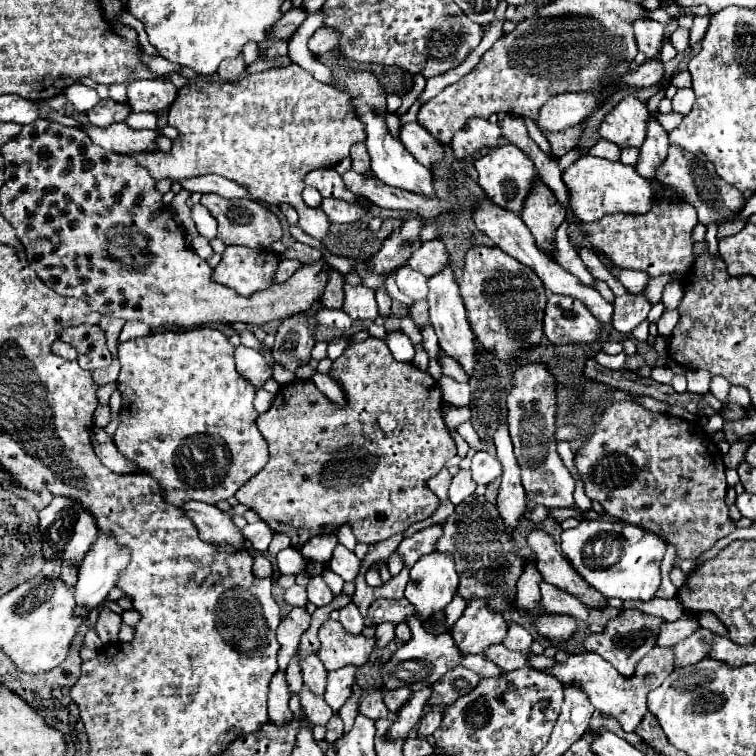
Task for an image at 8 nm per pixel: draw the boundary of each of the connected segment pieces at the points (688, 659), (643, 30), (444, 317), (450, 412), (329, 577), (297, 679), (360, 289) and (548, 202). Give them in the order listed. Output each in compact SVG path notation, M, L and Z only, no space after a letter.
M699 628L689 640L683 640L679 642L673 650L675 650L675 666L687 666L687 664L695 664L699 660L703 660L711 648L711 642L713 642L715 634L705 630L705 628Z
M655 20L635 22L635 40L637 40L639 50L647 56L647 60L657 58L657 54L661 50L663 32L665 32L665 28Z
M447 264L441 272L433 274L429 280L429 296L427 296L427 302L429 302L429 314L431 314L431 324L435 328L435 334L439 338L439 346L451 356L455 358L465 370L467 374L473 372L473 366L475 366L475 336L471 332L471 326L469 326L469 320L467 320L467 310L465 310L465 304L463 304L463 298L459 294L459 284L455 282L455 272L451 268L451 264Z
M443 403L441 408L442 418L450 432L456 432L456 427L470 420L471 411L469 408L455 408Z
M327 572L327 574L323 574L323 580L327 582L327 586L337 594L337 592L341 592L343 590L343 578L339 578L339 574L335 574L335 572Z
M299 656L293 658L293 662L287 666L287 682L289 682L289 690L291 692L299 692L303 688L303 680L301 680L301 674L299 674L299 666L295 664L297 660L299 660Z
M345 284L343 310L347 310L353 320L375 320L377 318L375 292L369 290L367 286L347 286Z
M541 182L531 188L531 194L525 200L523 222L539 242L539 248L547 250L551 254L551 242L555 228L565 220L565 210L559 206L553 192Z

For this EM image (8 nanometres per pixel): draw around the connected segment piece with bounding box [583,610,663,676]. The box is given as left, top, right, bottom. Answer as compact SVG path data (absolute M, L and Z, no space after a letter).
M623 610L619 616L615 616L613 620L607 622L603 632L589 634L583 640L583 646L585 646L587 652L595 652L595 654L603 656L623 676L631 676L637 662L657 646L657 636L659 636L661 624L663 624L663 618L649 616L649 614L641 612L641 610Z

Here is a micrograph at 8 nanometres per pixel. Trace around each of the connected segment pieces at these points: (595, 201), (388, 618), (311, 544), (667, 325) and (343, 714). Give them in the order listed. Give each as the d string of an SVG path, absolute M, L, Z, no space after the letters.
M581 156L567 170L563 170L563 182L567 184L571 194L571 208L575 216L583 222L597 222L599 218L603 218L603 214L615 214L615 212L647 214L657 204L679 206L683 202L681 192L677 192L673 186L641 176L635 166L595 156Z
M403 598L403 600L375 600L371 606L369 606L369 620L373 620L375 624L381 624L381 622L405 622L405 618L409 614L415 614L411 610L411 604Z
M319 534L319 536L309 538L299 548L299 552L305 560L315 560L315 562L327 564L335 546L337 546L337 536L335 534Z
M665 310L663 316L661 316L659 322L657 322L657 330L659 330L659 334L669 336L671 330L675 328L677 320L679 320L679 312L677 312L677 310Z
M354 683L350 697L338 713L344 723L345 733L349 732L353 727L355 717L358 714L358 702L362 696L362 693L362 689Z

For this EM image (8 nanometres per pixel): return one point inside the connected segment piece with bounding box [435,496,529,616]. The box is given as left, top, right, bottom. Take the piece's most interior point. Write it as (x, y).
(486, 557)

